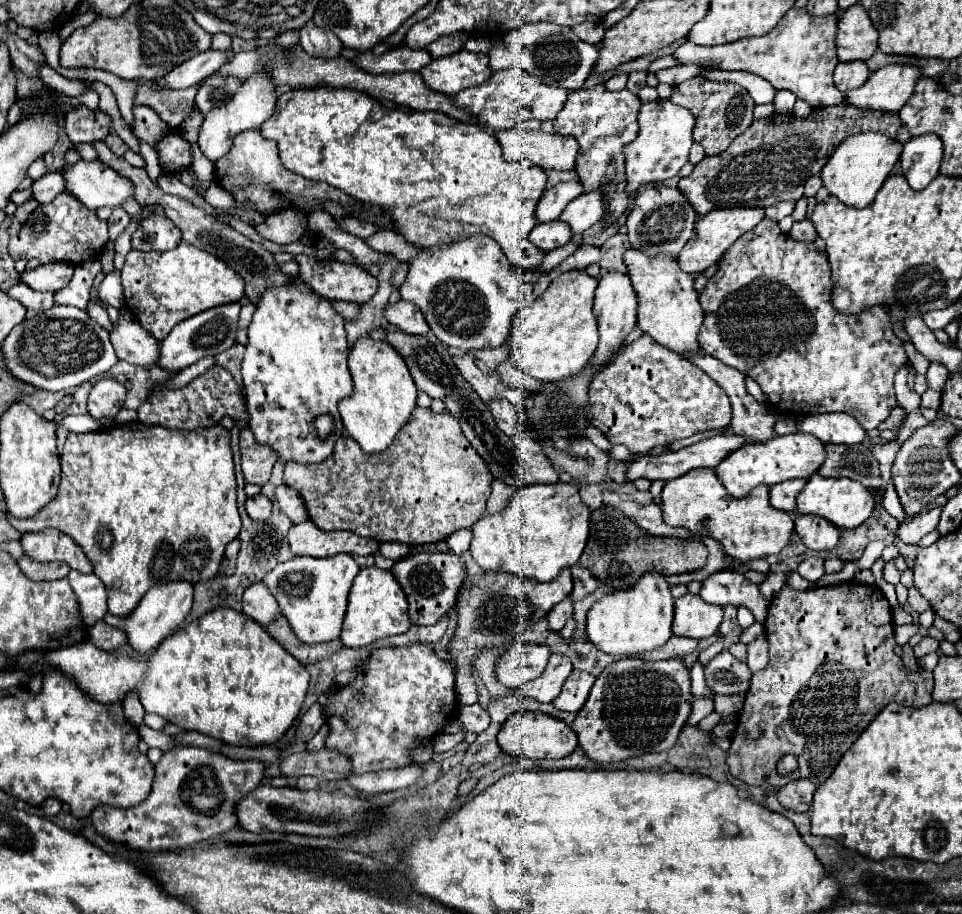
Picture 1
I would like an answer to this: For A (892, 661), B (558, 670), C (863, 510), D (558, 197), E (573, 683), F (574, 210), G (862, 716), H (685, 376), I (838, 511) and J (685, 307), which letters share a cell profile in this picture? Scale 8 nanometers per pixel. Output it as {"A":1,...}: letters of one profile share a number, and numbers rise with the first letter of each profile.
{"A":1,"B":2,"C":3,"D":4,"E":5,"F":6,"G":1,"H":7,"I":3,"J":8}

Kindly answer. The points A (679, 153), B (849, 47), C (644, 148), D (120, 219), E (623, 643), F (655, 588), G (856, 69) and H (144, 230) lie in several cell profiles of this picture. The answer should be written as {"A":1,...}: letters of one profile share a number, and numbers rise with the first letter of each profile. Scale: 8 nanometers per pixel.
{"A":1,"B":2,"C":1,"D":3,"E":4,"F":4,"G":5,"H":6}

